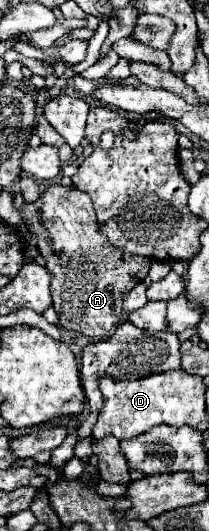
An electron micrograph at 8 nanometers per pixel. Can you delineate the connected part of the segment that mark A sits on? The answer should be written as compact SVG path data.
M52 183L38 201L22 205L22 219L36 235L38 251L52 275L50 289L62 329L78 331L92 341L108 339L124 315L120 295L146 279L152 259L112 247L98 229L92 199L76 187Z

